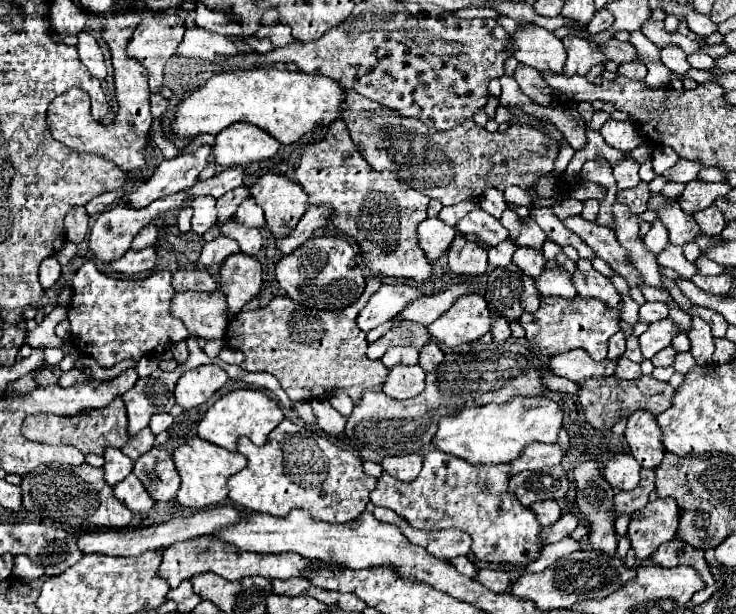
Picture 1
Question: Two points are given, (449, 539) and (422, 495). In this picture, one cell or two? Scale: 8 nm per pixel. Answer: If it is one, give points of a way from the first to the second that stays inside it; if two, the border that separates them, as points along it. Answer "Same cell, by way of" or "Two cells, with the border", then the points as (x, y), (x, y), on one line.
Two cells, with the border (405, 520), (415, 529), (463, 530), (463, 533), (468, 533), (471, 536), (471, 551)

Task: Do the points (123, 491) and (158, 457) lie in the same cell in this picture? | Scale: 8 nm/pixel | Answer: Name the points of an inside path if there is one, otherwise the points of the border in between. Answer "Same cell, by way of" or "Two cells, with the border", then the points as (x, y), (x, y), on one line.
Two cells, with the border (133, 473), (140, 479), (140, 482), (142, 482), (142, 484), (144, 485), (146, 492), (148, 492), (148, 494), (156, 501), (156, 504)

